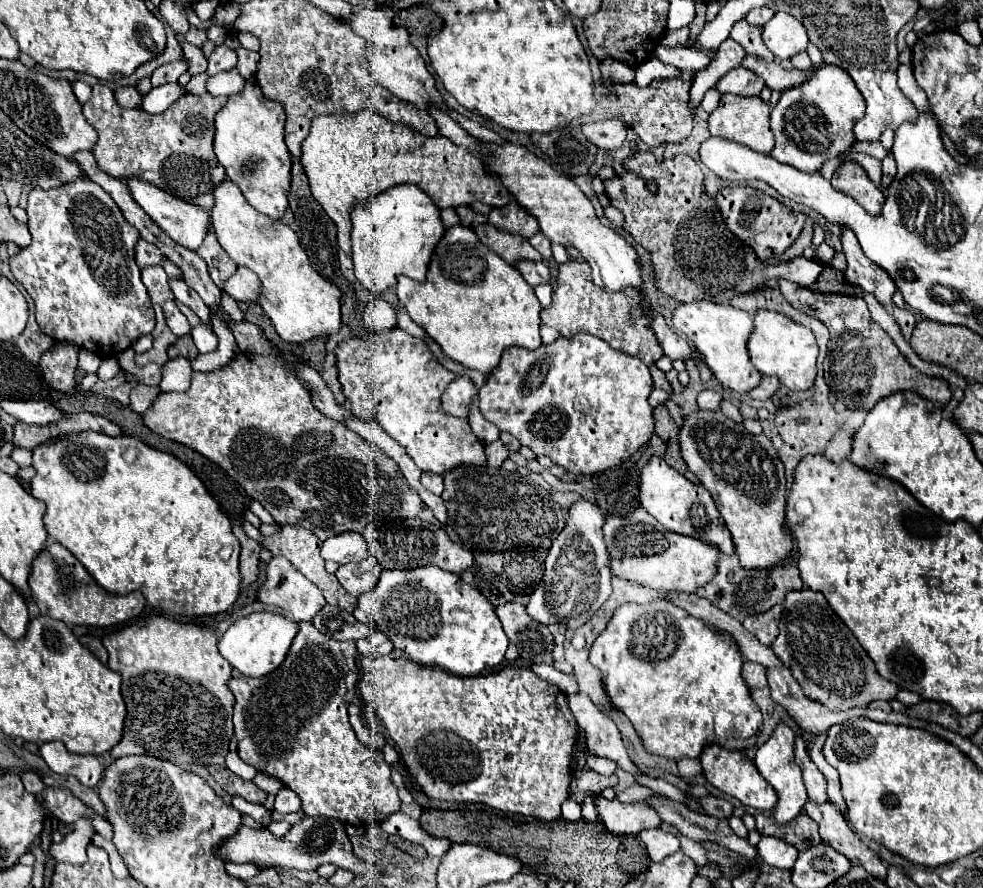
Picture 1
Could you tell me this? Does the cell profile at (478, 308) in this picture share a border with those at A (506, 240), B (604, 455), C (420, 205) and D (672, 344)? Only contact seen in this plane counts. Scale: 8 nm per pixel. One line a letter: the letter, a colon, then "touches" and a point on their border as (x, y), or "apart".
A: touches (491, 248)
B: touches (507, 348)
C: touches (427, 266)
D: apart

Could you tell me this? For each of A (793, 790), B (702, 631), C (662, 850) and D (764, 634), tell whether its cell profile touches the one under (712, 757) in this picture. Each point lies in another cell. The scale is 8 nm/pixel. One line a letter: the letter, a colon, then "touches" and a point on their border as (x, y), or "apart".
A: touches (768, 782)
B: touches (710, 745)
C: apart
D: apart

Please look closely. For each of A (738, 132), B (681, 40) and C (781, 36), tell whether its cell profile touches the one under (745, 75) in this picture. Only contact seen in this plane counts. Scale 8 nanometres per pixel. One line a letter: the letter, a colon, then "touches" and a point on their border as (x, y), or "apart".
A: touches (740, 95)
B: apart
C: apart

